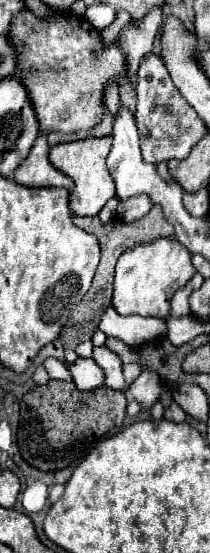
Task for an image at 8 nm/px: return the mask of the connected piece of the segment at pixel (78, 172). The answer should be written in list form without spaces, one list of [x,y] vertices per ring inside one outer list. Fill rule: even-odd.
[[[91,137],[91,139],[79,139],[69,143],[57,143],[49,151],[49,161],[63,171],[65,175],[75,179],[75,191],[71,193],[69,207],[75,215],[97,215],[101,207],[115,197],[115,181],[109,175],[109,169],[105,165],[107,153],[111,147],[111,137]]]

